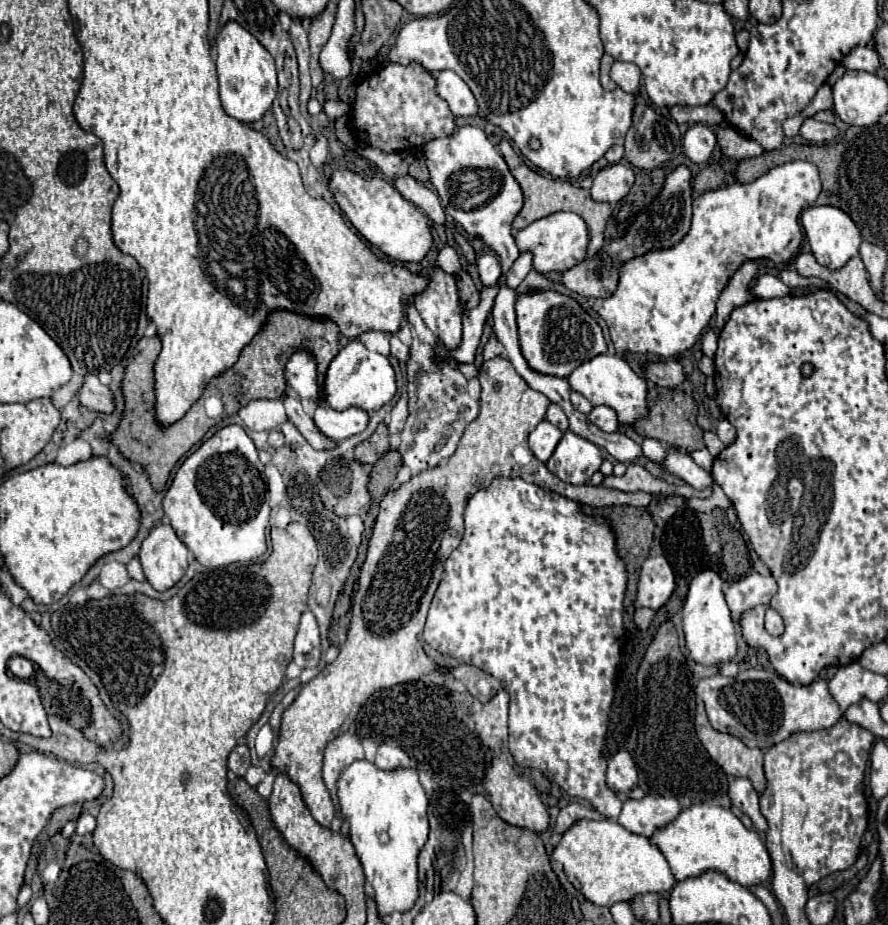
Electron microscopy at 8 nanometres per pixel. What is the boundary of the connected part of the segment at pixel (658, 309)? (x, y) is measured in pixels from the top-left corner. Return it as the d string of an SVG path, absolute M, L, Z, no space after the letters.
M793 160L771 168L767 174L755 182L741 184L733 182L729 186L703 192L693 200L693 222L689 234L671 250L647 252L641 258L629 260L621 268L619 286L613 296L605 300L595 300L593 310L607 322L611 340L619 354L653 354L657 358L673 358L689 350L701 334L709 328L715 316L715 306L725 290L731 276L749 260L767 258L777 264L787 262L797 254L803 234L799 226L799 216L807 206L813 206L821 194L819 168L807 160Z

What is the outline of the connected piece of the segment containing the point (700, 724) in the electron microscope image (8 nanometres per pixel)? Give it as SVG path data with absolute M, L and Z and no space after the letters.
M697 702L695 732L697 732L697 738L701 740L703 748L711 756L711 760L715 760L723 768L725 774L751 778L755 790L759 794L763 794L767 780L765 780L765 774L763 774L763 754L761 754L761 750L757 750L757 748L751 750L739 738L713 730L701 702Z

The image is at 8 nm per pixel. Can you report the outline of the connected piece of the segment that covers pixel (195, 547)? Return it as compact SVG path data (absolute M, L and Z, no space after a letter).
M229 424L217 430L207 442L203 442L177 470L171 488L163 498L163 510L171 520L171 526L179 540L193 552L199 564L207 568L227 566L239 560L259 558L265 550L265 526L269 522L269 504L265 500L267 484L261 478L259 458L255 454L253 442L247 438L245 430L237 424Z

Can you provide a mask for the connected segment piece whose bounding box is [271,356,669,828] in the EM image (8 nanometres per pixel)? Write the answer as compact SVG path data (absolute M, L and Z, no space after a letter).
M501 356L487 360L479 368L479 382L479 416L467 426L459 448L449 462L425 470L407 484L389 490L381 500L379 516L367 548L367 558L361 566L353 596L353 614L347 640L341 646L335 662L325 666L311 682L307 682L295 702L283 712L279 742L271 760L271 768L277 774L283 772L299 786L313 818L325 828L331 826L335 816L331 796L321 778L325 746L349 730L361 706L377 690L391 688L399 682L403 684L405 680L417 680L419 676L435 670L435 664L423 650L419 634L423 632L431 598L443 574L443 564L463 538L463 510L467 500L477 490L487 488L497 476L519 476L549 492L563 494L573 502L593 508L625 504L647 508L653 500L669 498L667 494L625 494L593 484L573 486L551 474L539 460L531 460L527 466L517 464L513 460L513 450L517 446L527 448L527 436L545 418L549 400L531 390L515 372L511 362Z

